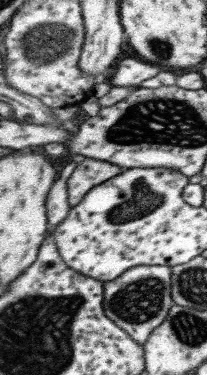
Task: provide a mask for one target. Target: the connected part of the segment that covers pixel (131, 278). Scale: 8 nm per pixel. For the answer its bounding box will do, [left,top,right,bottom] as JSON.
[102,265,172,344]

